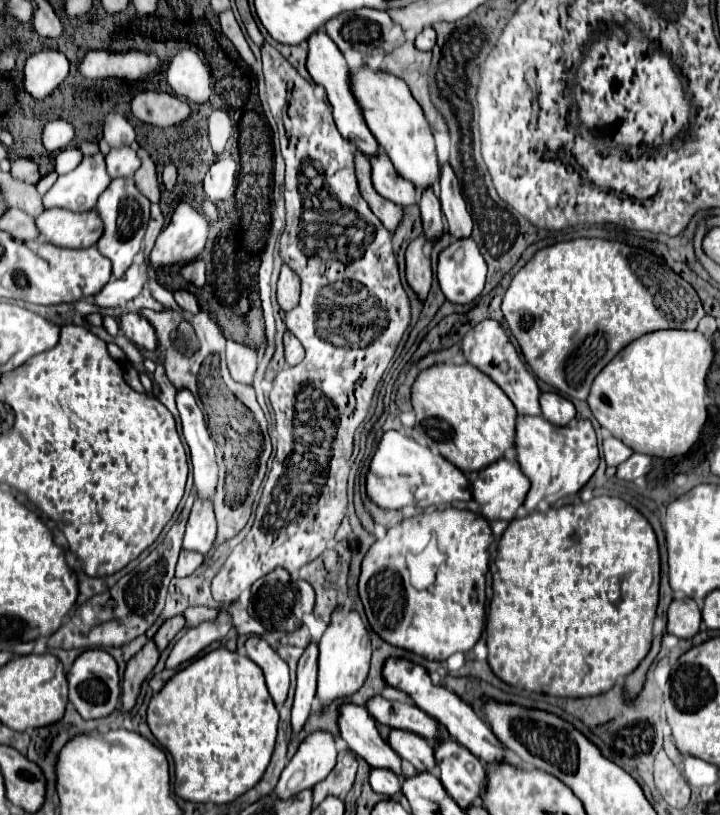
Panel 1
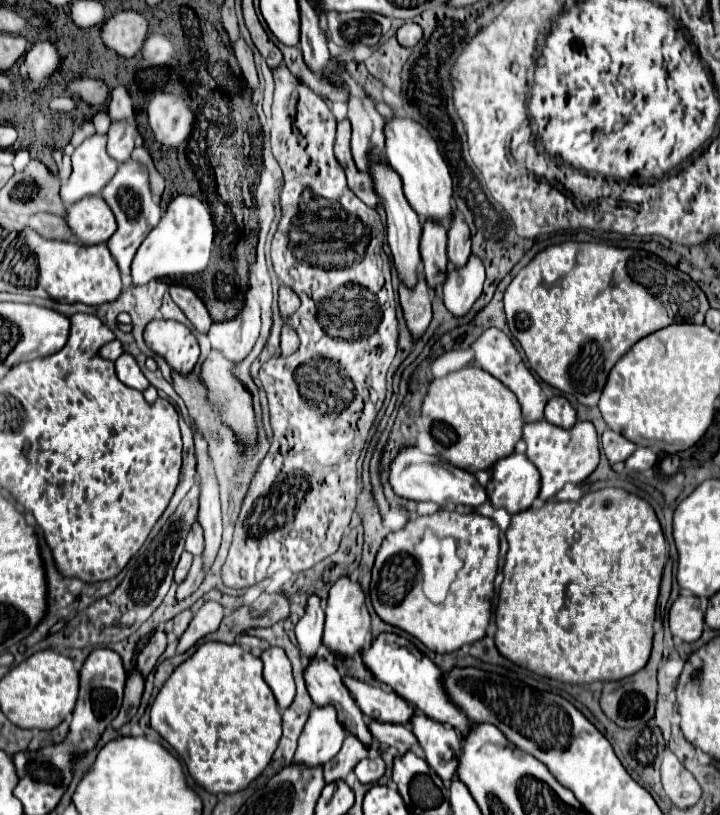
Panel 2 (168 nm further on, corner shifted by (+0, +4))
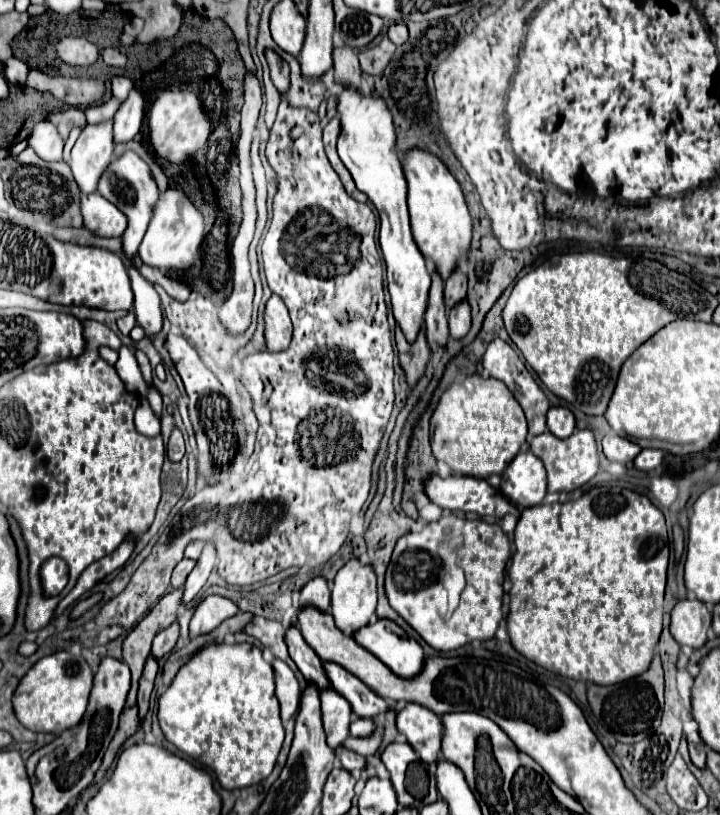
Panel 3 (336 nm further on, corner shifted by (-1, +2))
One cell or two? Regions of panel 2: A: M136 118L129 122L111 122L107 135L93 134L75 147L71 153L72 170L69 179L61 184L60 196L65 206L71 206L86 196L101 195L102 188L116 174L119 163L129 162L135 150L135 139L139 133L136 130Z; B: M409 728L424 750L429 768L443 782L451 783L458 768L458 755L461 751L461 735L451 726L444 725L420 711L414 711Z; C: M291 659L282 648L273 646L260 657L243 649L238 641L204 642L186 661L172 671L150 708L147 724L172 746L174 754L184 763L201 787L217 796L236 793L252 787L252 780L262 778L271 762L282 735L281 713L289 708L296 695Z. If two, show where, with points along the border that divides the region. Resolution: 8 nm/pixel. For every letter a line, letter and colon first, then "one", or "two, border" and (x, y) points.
A: two, border (107, 135), (106, 151), (118, 163)
B: one
C: two, border (260, 657), (263, 679), (273, 693), (277, 707), (281, 712)

